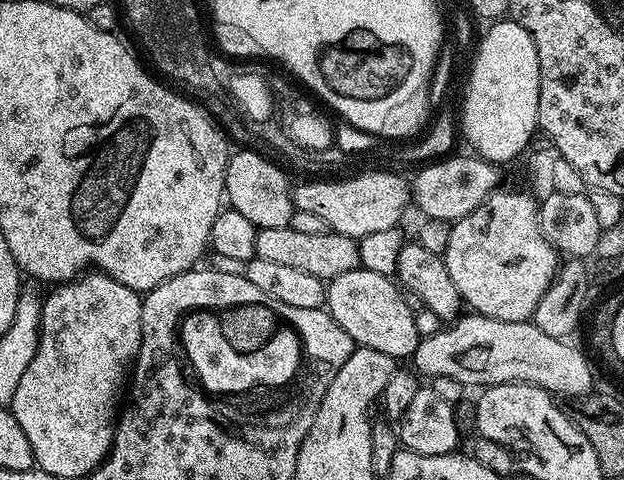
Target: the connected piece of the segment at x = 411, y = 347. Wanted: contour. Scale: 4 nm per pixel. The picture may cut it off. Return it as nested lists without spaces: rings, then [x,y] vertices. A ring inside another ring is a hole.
[[[359,268],[331,278],[326,288],[325,309],[358,346],[376,348],[376,352],[384,352],[396,360],[409,359],[416,352],[420,339],[414,312],[409,310],[393,277]]]

